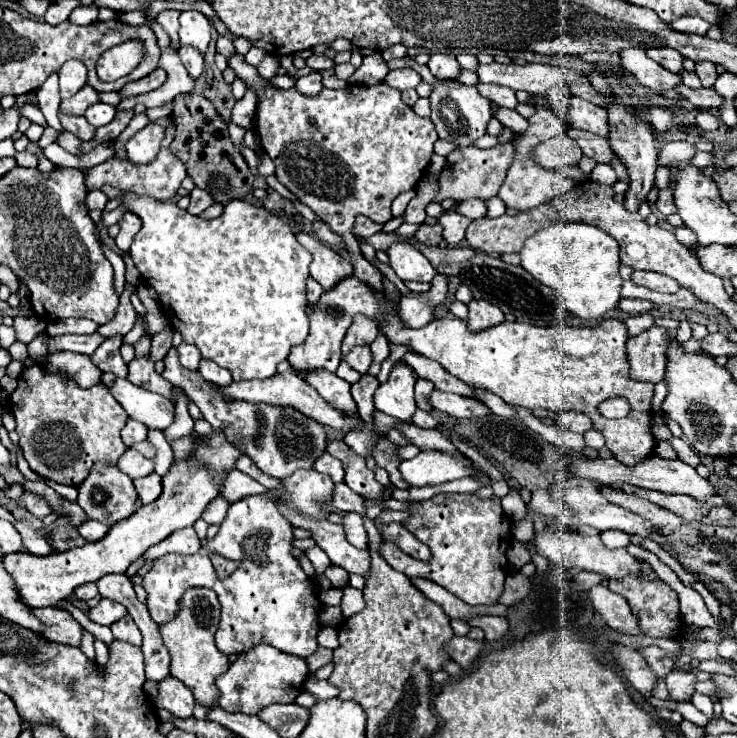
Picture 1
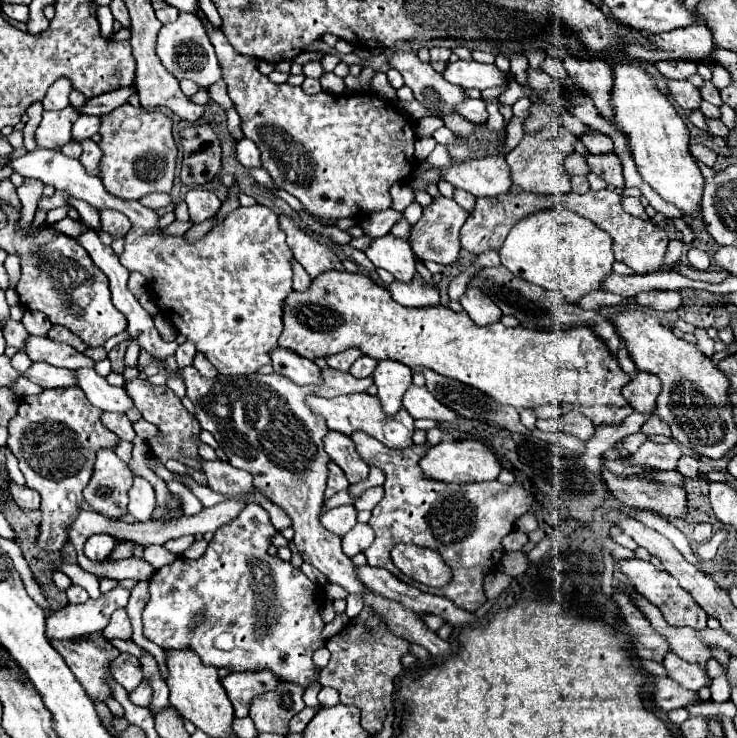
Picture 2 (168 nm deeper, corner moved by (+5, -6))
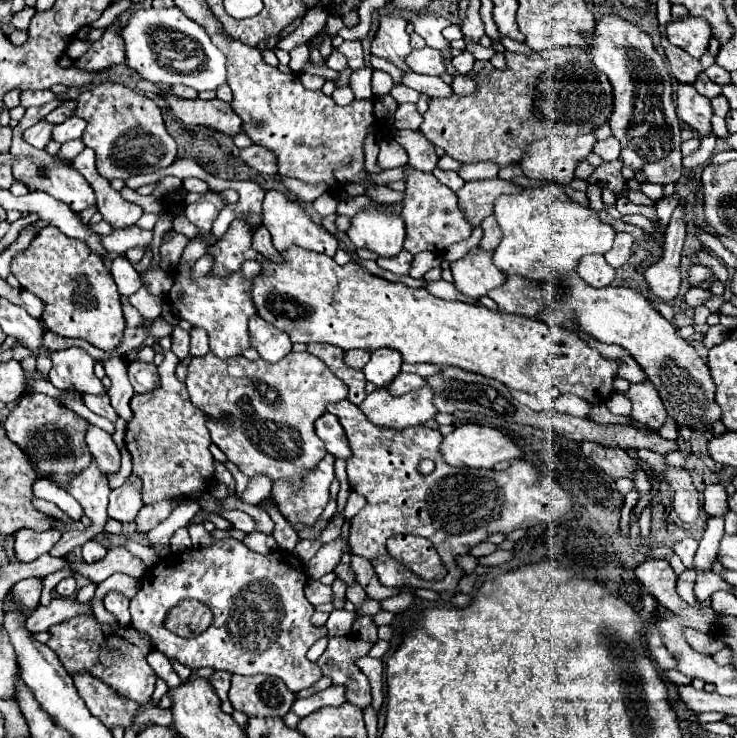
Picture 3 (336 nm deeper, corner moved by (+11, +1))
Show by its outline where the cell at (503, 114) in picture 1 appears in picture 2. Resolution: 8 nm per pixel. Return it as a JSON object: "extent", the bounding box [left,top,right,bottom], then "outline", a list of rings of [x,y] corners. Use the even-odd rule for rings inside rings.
{"extent":[455,99,487,123],"outline":[[[467,99],[467,101],[461,101],[461,105],[455,105],[455,111],[465,117],[467,121],[471,123],[483,123],[487,121],[487,109],[485,109],[485,103],[481,99]]]}

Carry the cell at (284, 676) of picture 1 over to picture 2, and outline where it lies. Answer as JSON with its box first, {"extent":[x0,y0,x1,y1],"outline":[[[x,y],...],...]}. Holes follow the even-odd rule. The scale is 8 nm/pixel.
{"extent":[221,671,279,717],"outline":[[[269,671],[229,673],[225,679],[221,679],[221,685],[225,687],[229,701],[233,703],[235,717],[247,717],[251,699],[275,689],[277,683],[279,679]]]}

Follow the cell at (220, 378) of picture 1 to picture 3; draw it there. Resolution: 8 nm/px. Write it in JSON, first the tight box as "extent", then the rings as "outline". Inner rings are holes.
{"extent":[191,330,209,356],"outline":[[[191,330],[191,356],[205,356],[209,352],[205,330]]]}

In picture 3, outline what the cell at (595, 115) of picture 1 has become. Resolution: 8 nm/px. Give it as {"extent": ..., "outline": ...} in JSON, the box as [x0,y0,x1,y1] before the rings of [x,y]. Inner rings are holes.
{"extent":[593,136,621,160],"outline":[[[609,136],[605,140],[599,140],[593,146],[593,152],[599,154],[603,160],[617,160],[619,154],[621,154],[621,146],[619,146],[619,142],[617,142],[615,136]]]}

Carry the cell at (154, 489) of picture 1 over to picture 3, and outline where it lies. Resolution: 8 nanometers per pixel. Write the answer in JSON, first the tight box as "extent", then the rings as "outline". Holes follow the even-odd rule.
{"extent":[109,474,143,522],"outline":[[[131,474],[123,486],[111,490],[109,496],[109,516],[119,520],[119,522],[131,522],[135,520],[137,512],[143,506],[143,496],[141,496],[141,480]]]}

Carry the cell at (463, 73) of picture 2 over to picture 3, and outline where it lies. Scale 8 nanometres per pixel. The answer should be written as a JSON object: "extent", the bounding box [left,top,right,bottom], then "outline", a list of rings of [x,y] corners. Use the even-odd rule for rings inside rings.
{"extent":[409,48,447,76],"outline":[[[423,48],[423,50],[415,50],[413,54],[409,54],[409,68],[417,74],[431,74],[431,76],[441,76],[443,72],[447,72],[445,66],[445,58],[439,50],[435,48]]]}

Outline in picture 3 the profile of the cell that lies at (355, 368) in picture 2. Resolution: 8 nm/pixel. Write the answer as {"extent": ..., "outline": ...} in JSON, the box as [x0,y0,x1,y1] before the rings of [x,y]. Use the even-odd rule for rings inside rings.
{"extent":[345,350,369,370],"outline":[[[349,350],[349,352],[345,352],[345,364],[355,368],[355,370],[361,370],[367,362],[369,362],[369,352],[365,352],[365,350]]]}

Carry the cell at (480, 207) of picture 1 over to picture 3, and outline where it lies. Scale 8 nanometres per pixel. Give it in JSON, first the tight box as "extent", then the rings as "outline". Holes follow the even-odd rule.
{"extent":[433,168,465,192],"outline":[[[435,168],[435,172],[433,172],[433,176],[441,182],[441,184],[445,184],[445,186],[449,186],[453,192],[455,190],[459,190],[465,182],[463,182],[463,178],[457,174],[457,172],[445,172],[445,170],[439,170],[439,168]]]}

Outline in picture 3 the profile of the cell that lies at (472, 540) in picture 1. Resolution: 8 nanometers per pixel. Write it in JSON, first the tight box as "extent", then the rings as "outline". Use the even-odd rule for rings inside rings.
{"extent":[327,400,571,596],"outline":[[[349,400],[329,404],[327,410],[339,418],[353,450],[351,460],[347,460],[351,490],[367,498],[365,508],[351,520],[349,548],[351,554],[363,556],[373,564],[383,586],[429,588],[455,596],[459,594],[459,580],[465,576],[463,568],[457,564],[459,556],[467,556],[473,546],[485,542],[493,532],[509,534],[517,528],[531,528],[539,522],[557,520],[571,510],[569,494],[551,476],[537,472],[525,460],[513,460],[503,472],[469,468],[457,470],[441,462],[439,430],[411,426],[401,434],[393,434],[393,430],[373,426]],[[429,456],[437,460],[437,466],[431,474],[421,474],[417,470],[419,462]],[[393,534],[419,534],[431,540],[449,572],[447,578],[441,582],[427,582],[397,564],[385,548],[387,538]]]}

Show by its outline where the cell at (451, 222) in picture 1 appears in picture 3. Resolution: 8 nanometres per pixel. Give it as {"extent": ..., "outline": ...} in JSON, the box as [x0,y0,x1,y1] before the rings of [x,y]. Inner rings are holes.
{"extent":[401,168,471,256],"outline":[[[407,168],[407,190],[403,198],[403,212],[401,218],[405,222],[407,238],[405,238],[405,250],[409,250],[413,256],[429,250],[429,252],[443,252],[447,246],[467,240],[471,236],[471,226],[463,218],[459,206],[457,206],[457,196],[453,190],[437,182],[433,174],[419,172],[415,168]]]}

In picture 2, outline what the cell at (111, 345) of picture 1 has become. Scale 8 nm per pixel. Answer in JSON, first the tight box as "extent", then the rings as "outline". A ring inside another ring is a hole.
{"extent":[25,335,95,369],"outline":[[[29,335],[25,341],[25,351],[31,361],[45,361],[55,367],[65,369],[79,369],[79,367],[95,367],[95,361],[85,357],[83,353],[75,351],[67,343],[51,341],[49,337]]]}

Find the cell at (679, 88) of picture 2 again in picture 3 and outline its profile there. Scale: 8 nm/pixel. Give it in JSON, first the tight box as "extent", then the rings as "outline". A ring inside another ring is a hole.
{"extent":[677,84,711,136],"outline":[[[679,84],[677,88],[677,116],[701,136],[711,132],[711,102],[695,90],[693,84]]]}

